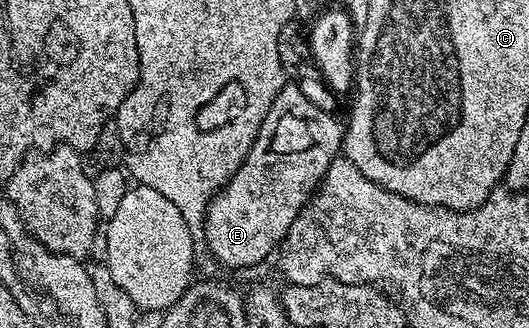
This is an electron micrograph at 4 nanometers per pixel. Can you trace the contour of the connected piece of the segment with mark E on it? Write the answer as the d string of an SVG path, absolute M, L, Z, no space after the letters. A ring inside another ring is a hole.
M285 83L274 98L269 113L264 116L256 141L252 143L242 166L238 166L235 174L210 202L202 239L208 243L214 259L221 260L228 268L252 268L279 249L290 226L294 226L294 218L298 218L308 203L308 197L320 187L320 180L326 174L330 162L341 155L344 128L336 118L333 113L314 106L314 102L310 102L296 84Z

